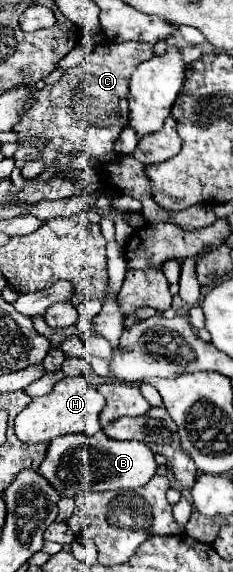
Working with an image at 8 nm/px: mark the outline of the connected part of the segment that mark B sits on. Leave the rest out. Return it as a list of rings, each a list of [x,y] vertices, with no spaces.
[[[102,430],[94,436],[66,434],[54,438],[48,446],[46,458],[38,468],[38,474],[46,478],[62,496],[74,496],[80,490],[118,490],[144,486],[156,472],[152,450],[142,442],[118,442],[108,438]]]

